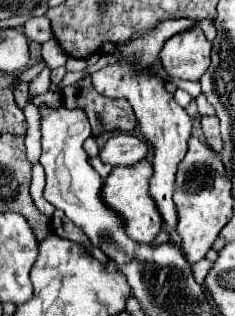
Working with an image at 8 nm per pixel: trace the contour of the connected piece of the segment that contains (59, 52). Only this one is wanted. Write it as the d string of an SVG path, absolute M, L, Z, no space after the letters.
M51 39L42 44L41 55L51 70L65 66L68 59L68 55L61 49L56 39Z

